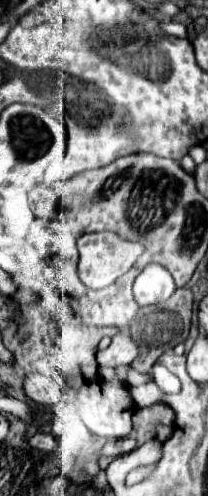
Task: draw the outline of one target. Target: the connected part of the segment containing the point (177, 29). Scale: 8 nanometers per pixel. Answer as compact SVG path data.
M177 22L161 23L161 29L169 36L177 36L179 38L188 38L188 30L186 26Z

